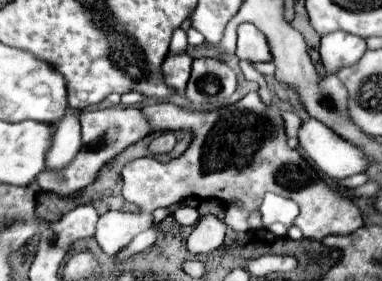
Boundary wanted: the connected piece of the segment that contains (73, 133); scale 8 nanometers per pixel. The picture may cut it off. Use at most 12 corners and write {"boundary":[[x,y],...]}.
{"boundary":[[79,110],[57,124],[47,170],[59,170],[81,150]]}

